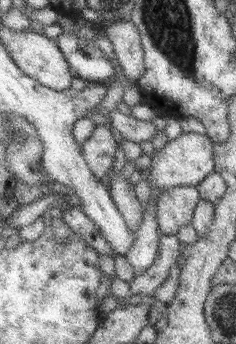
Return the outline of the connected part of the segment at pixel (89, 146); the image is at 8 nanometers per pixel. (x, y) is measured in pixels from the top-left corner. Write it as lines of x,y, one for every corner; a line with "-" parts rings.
98,125
90,138
81,145
86,163
98,179
104,178
112,170
118,144
109,126

